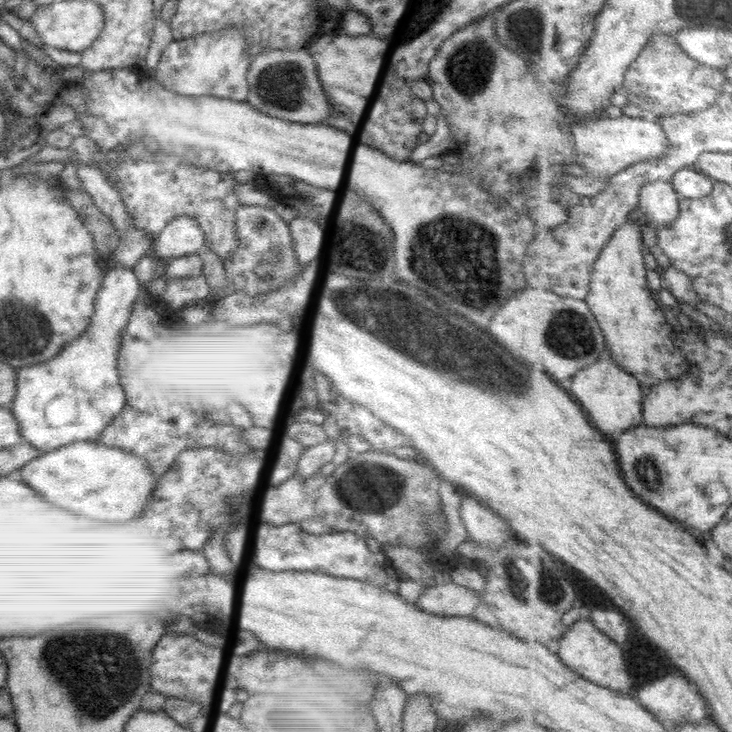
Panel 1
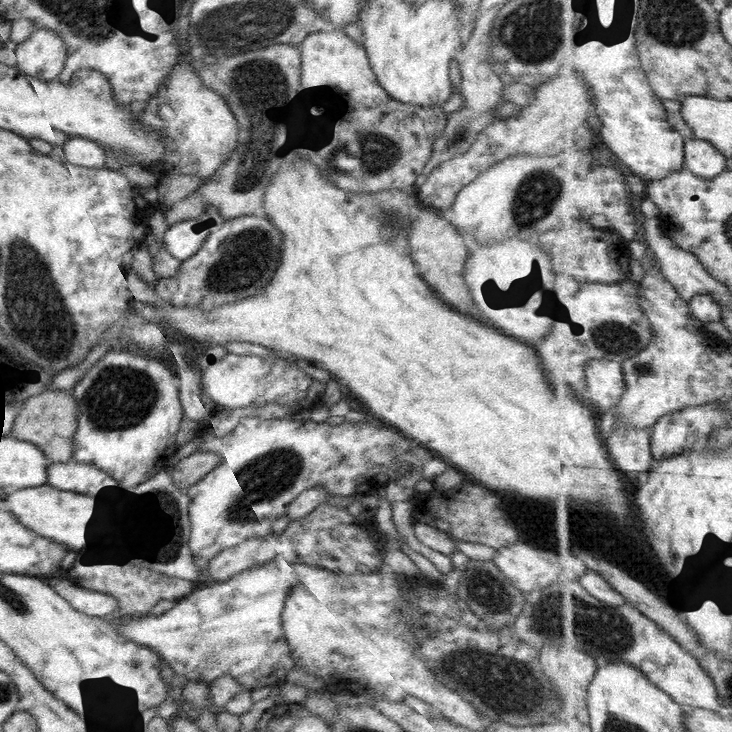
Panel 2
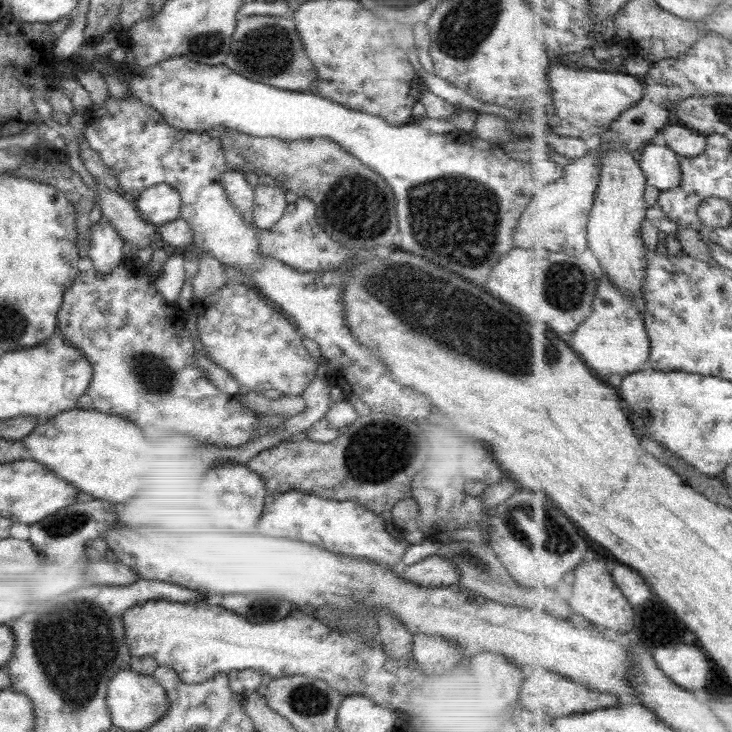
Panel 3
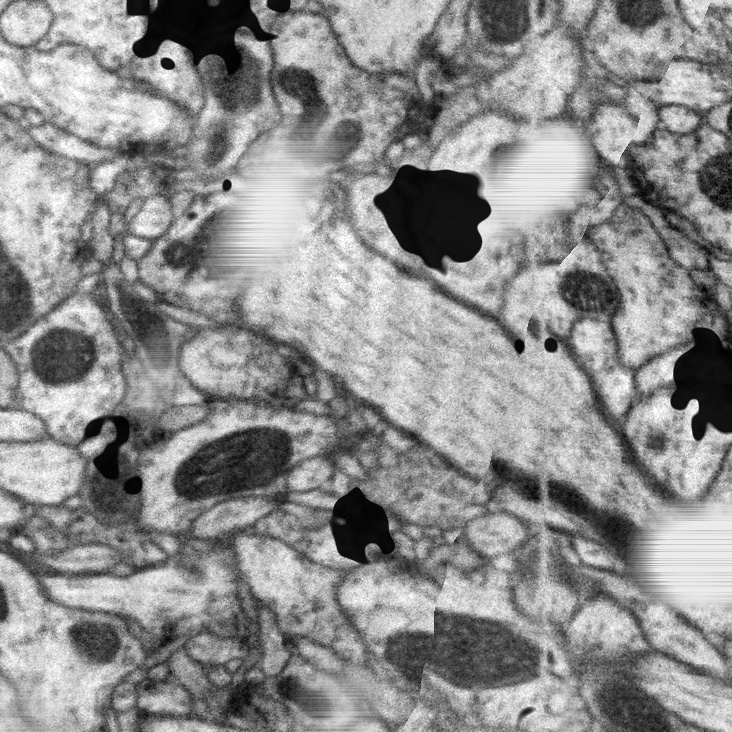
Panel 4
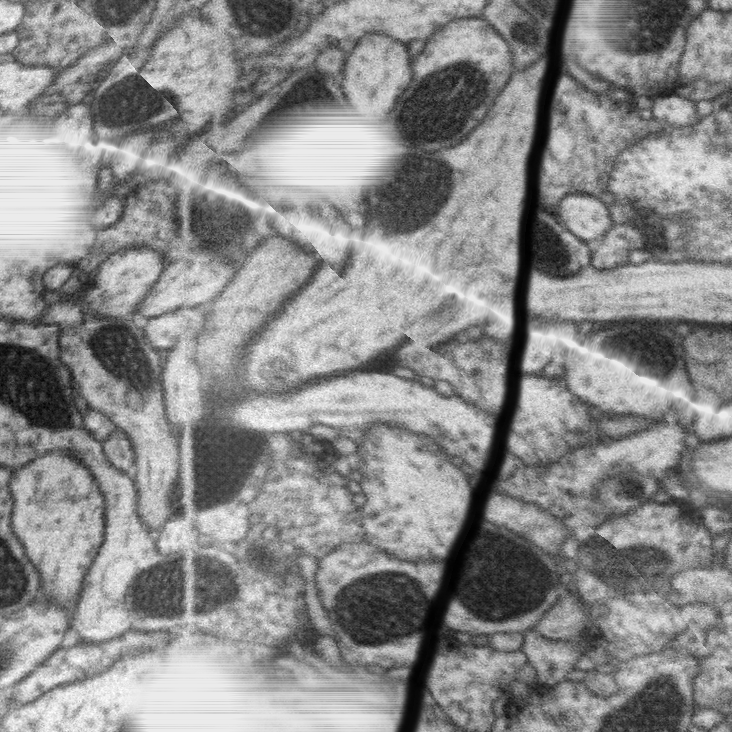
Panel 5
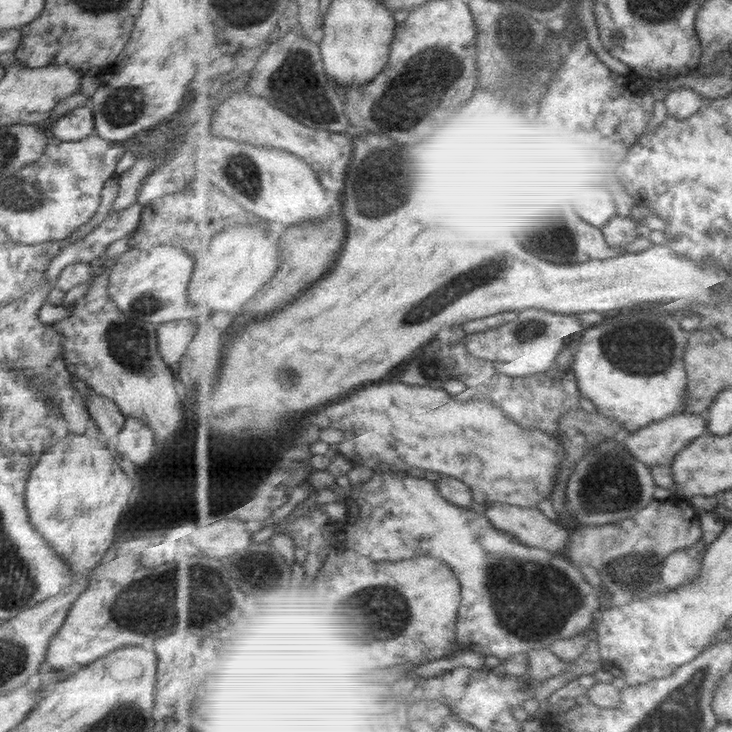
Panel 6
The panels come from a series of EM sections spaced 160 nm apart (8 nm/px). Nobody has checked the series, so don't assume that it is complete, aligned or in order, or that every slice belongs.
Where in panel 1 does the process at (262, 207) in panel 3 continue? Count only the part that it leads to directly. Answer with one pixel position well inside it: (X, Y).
(307, 236)

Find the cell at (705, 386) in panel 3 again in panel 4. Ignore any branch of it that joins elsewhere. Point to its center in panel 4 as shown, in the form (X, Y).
(681, 435)

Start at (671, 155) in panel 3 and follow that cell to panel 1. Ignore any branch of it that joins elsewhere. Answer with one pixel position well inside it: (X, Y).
(660, 201)

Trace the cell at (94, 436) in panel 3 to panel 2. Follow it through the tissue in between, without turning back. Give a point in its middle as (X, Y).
(76, 521)

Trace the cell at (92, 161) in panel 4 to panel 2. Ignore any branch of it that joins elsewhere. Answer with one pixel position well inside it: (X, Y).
(83, 153)

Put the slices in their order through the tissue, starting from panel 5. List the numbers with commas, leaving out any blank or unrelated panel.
5, 6, 2, 4, 1, 3

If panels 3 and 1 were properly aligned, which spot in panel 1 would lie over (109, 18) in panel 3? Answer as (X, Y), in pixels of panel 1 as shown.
(140, 47)

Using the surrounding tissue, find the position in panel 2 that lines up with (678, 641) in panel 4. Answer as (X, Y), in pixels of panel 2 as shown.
(696, 690)

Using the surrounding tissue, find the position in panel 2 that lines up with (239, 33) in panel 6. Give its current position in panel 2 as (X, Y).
(530, 69)

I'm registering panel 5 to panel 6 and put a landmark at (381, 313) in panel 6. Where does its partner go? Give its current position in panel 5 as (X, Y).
(367, 310)

